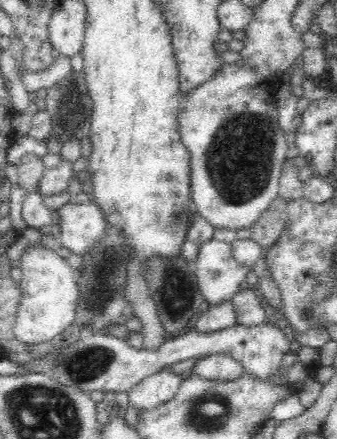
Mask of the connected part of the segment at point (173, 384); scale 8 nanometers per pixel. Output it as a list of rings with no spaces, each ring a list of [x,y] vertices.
[[[161,369],[145,380],[137,383],[128,392],[128,402],[141,413],[141,410],[152,408],[161,402],[172,398],[179,390],[183,382],[179,371],[173,369]]]

